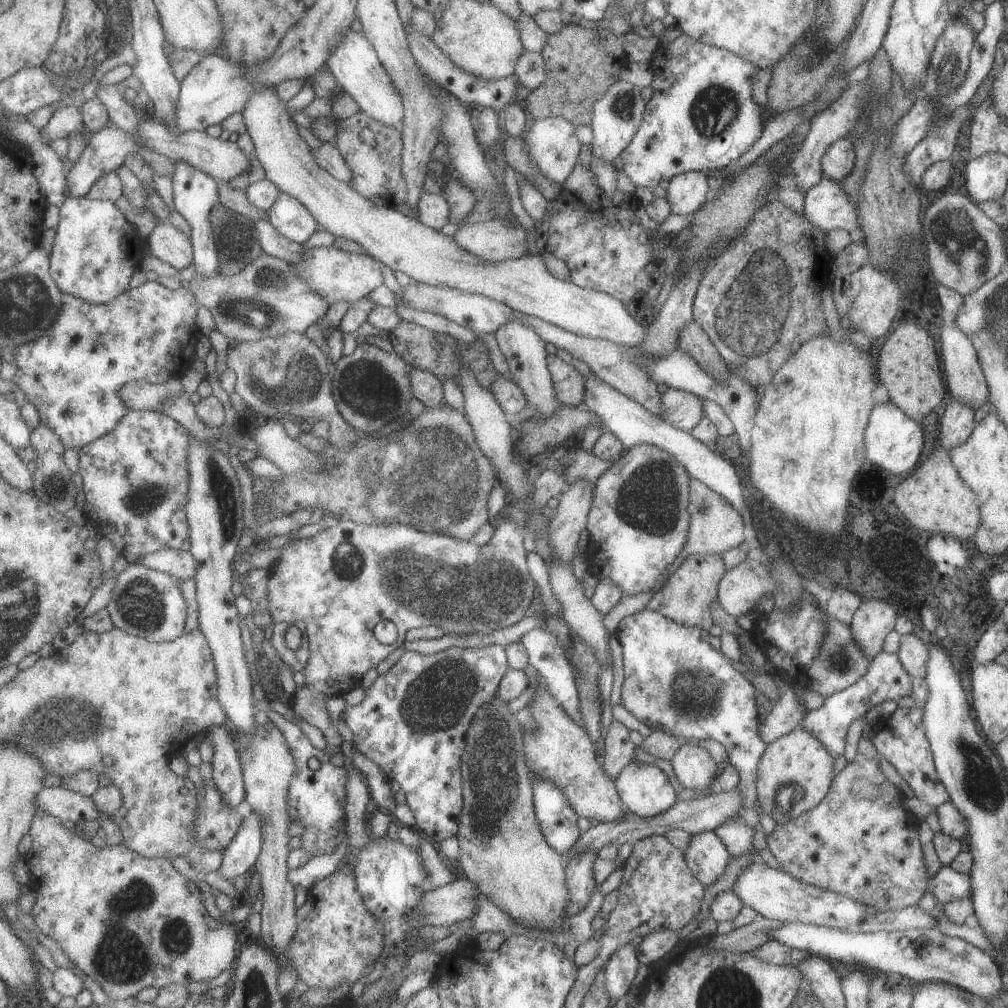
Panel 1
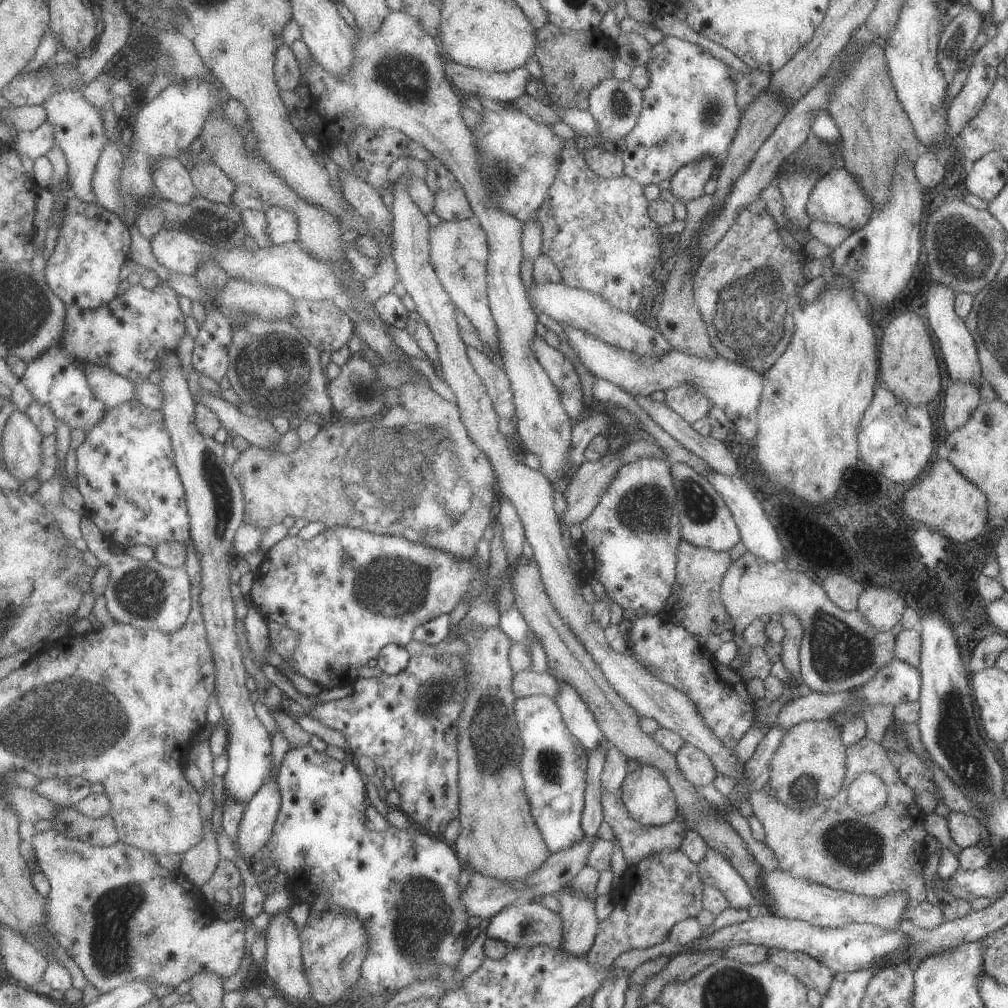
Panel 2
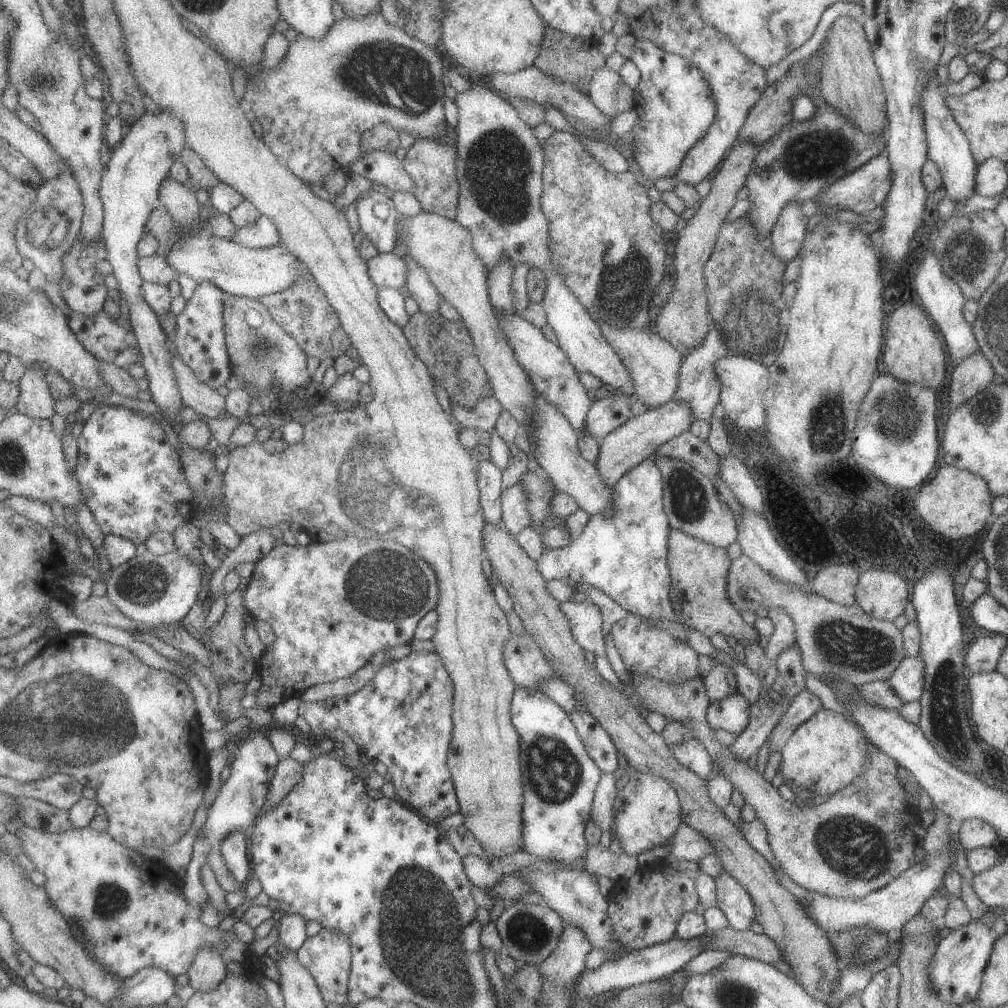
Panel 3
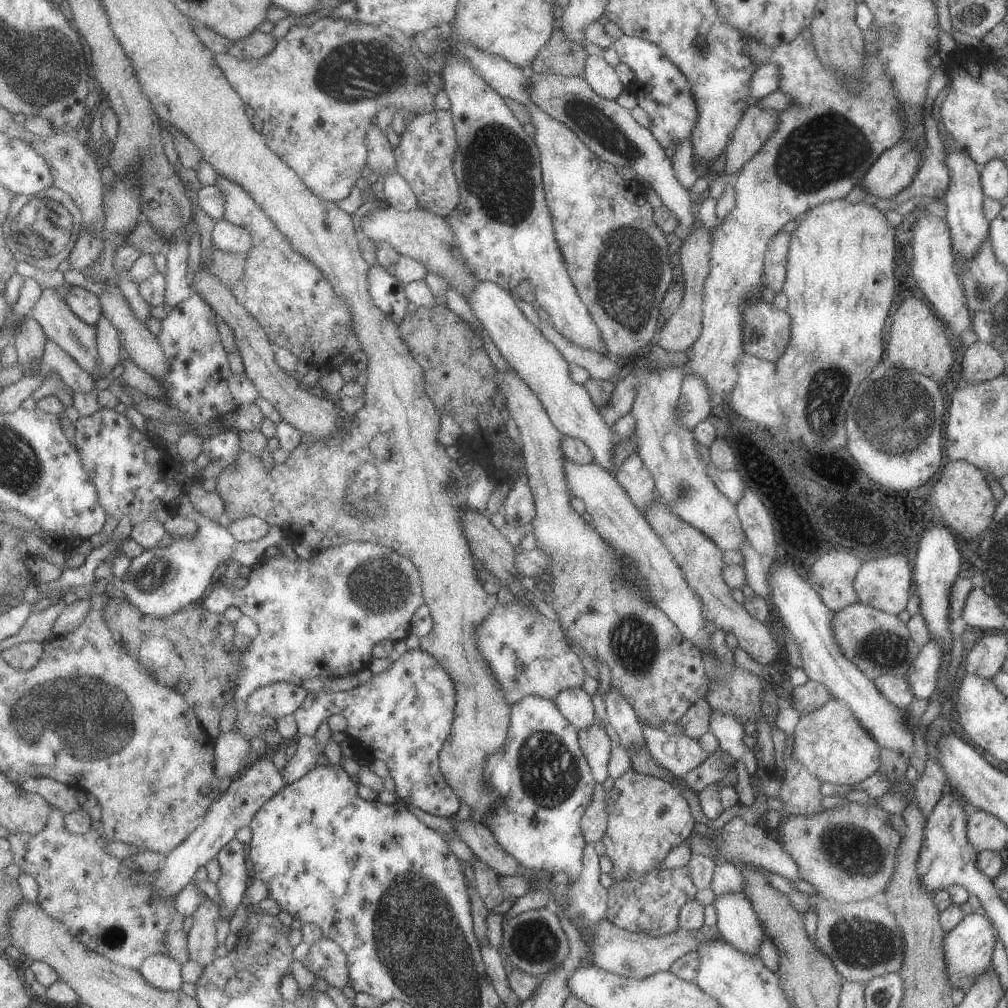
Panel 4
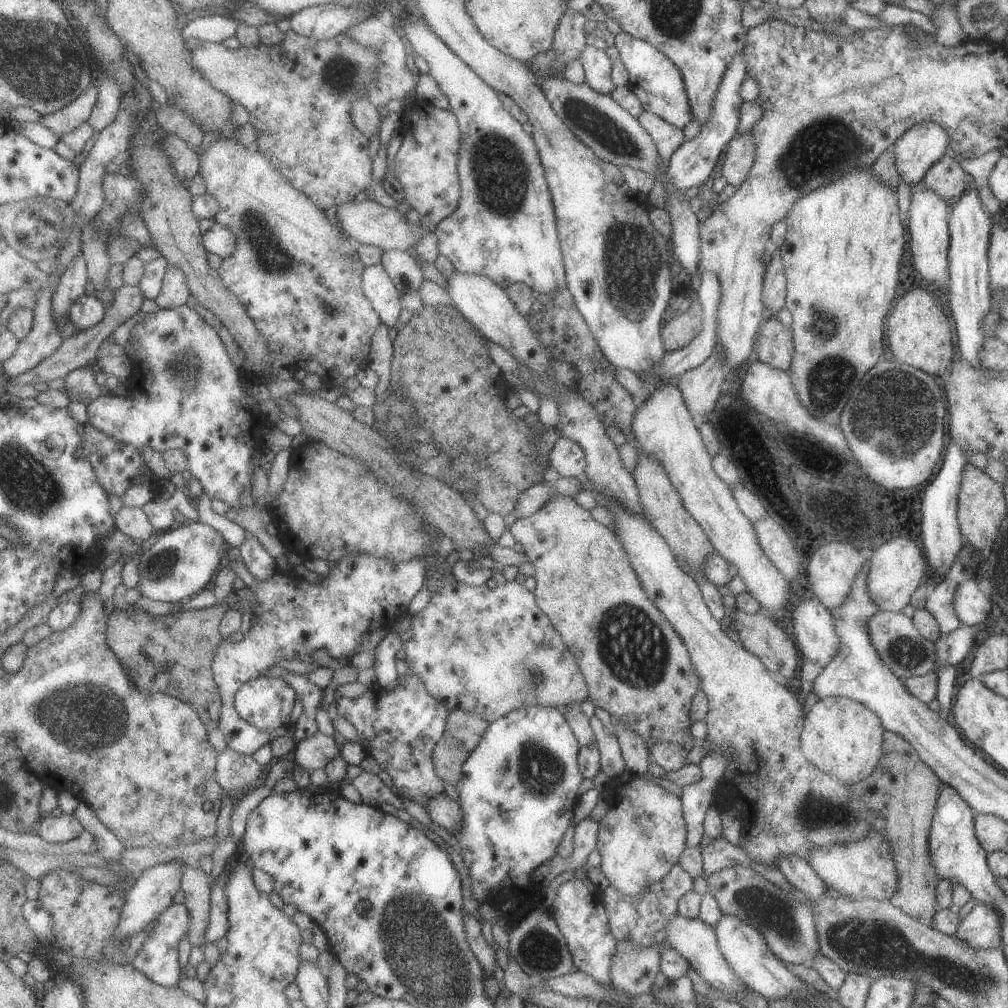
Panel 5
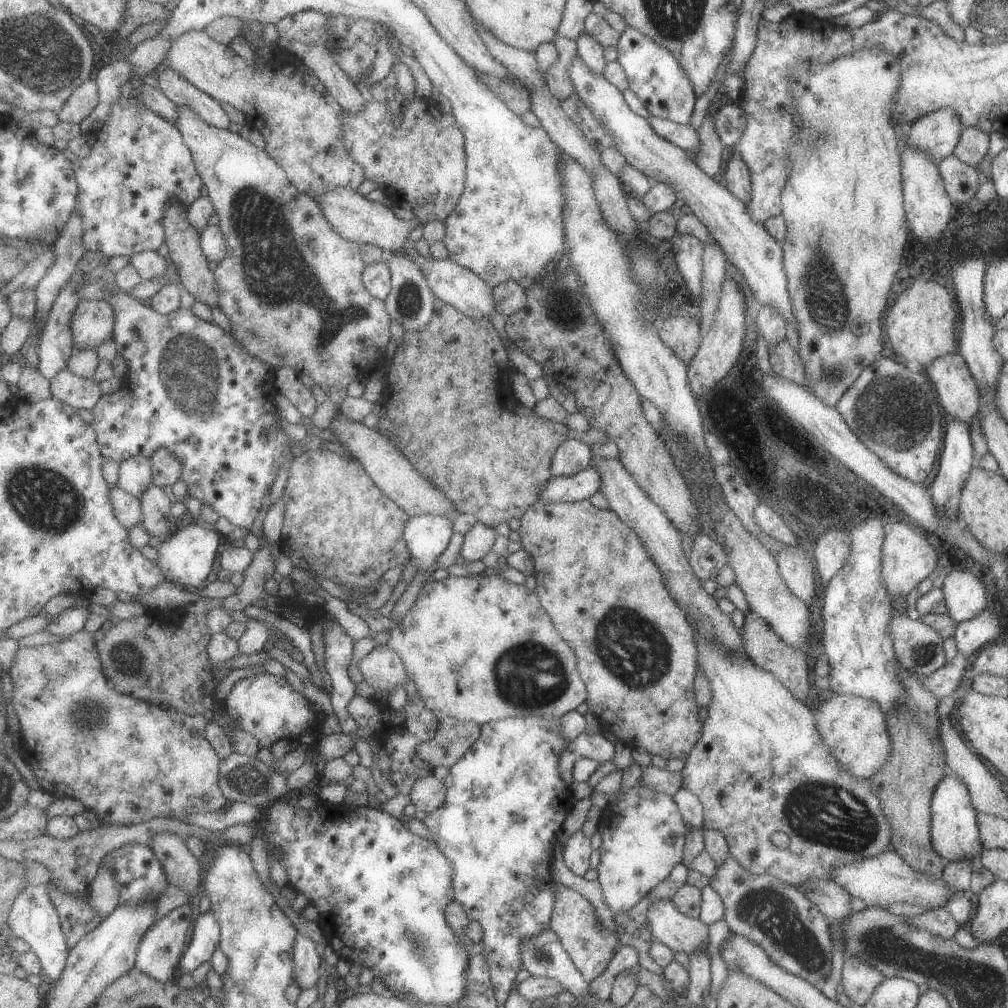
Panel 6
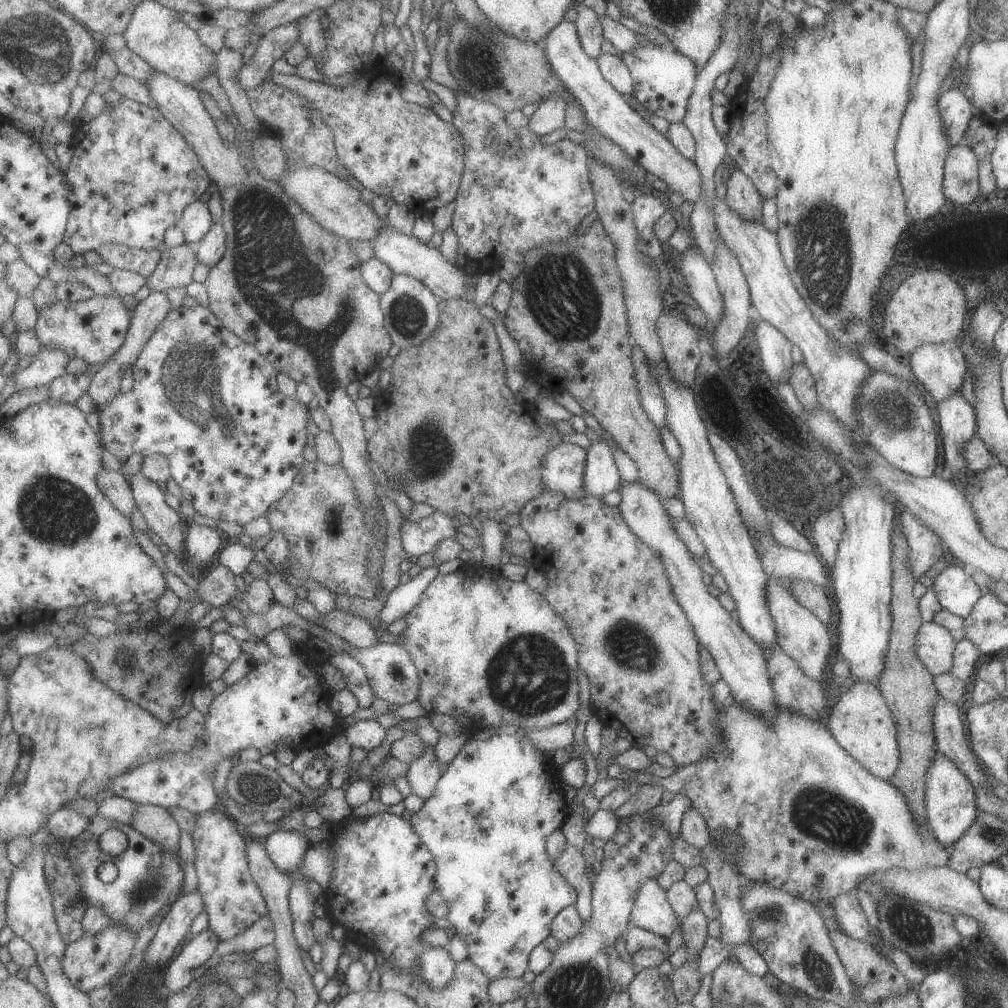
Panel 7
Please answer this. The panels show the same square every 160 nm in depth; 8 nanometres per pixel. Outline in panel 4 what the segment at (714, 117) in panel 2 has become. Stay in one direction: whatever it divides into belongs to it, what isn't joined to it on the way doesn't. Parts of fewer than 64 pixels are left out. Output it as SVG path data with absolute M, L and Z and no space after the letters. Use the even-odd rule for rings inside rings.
M624 34L612 42L611 47L620 62L633 71L633 84L628 90L637 99L636 105L647 113L650 120L648 129L671 162L675 147L692 135L697 118L696 104L687 79L663 51L649 41Z

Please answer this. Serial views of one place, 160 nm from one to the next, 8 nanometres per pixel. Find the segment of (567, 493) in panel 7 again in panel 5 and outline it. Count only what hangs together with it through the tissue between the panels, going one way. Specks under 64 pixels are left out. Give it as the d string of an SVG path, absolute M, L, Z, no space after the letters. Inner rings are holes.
M559 437L551 447L549 464L561 477L579 478L583 475L586 460L583 450L567 437Z

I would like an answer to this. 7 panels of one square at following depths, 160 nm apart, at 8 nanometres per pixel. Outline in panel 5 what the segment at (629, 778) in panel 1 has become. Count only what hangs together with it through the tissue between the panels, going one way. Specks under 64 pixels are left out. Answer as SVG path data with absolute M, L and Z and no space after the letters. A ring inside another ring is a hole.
M632 775L627 784L615 786L615 798L604 816L598 821L596 848L601 856L600 869L619 894L631 898L647 890L652 882L661 880L668 870L678 862L678 856L685 848L686 828L684 825L681 801L673 793L666 792L661 786L645 780L643 775Z

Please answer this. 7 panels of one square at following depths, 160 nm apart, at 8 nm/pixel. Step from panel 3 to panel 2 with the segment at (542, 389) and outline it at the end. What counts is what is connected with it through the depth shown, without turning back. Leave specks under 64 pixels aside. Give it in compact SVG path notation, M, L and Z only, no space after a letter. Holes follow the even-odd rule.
M538 335L533 338L533 351L535 358L549 375L552 385L558 390L561 404L568 417L571 421L576 421L575 418L583 410L584 398L572 362L569 362L561 351L547 345Z

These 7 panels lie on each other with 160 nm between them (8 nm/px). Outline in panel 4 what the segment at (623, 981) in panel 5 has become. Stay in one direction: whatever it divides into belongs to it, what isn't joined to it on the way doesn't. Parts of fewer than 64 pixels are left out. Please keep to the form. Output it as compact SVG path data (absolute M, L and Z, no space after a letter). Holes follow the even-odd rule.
M605 916L598 920L598 923L590 930L590 934L593 935L592 940L588 940L592 964L619 976L634 979L642 979L653 973L669 970L674 960L689 951L696 951L707 941L723 941L716 926L703 925L692 931L681 929L678 926L673 932L650 937L645 933L630 933L620 929L612 925Z

